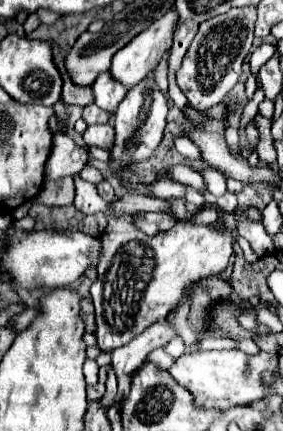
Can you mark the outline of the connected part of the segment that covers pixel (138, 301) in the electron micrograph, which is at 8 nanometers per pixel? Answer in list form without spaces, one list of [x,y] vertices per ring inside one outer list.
[[[78,175],[74,177],[74,183],[76,183],[76,199],[74,199],[76,209],[80,209],[82,213],[106,213],[106,217],[108,217],[108,227],[102,235],[104,255],[96,269],[98,279],[96,279],[96,283],[92,283],[92,289],[90,289],[94,309],[96,309],[96,325],[98,325],[96,337],[98,337],[98,347],[102,351],[110,353],[110,351],[130,343],[136,335],[140,335],[152,323],[166,319],[172,313],[172,309],[182,301],[184,293],[188,293],[192,287],[196,287],[202,279],[218,275],[228,267],[228,261],[232,255],[232,243],[236,241],[236,235],[230,233],[230,229],[226,229],[226,225],[222,221],[218,221],[218,227],[176,223],[174,229],[148,237],[146,233],[136,229],[130,215],[114,217],[110,213],[110,205],[96,193],[96,185],[82,181]]]

